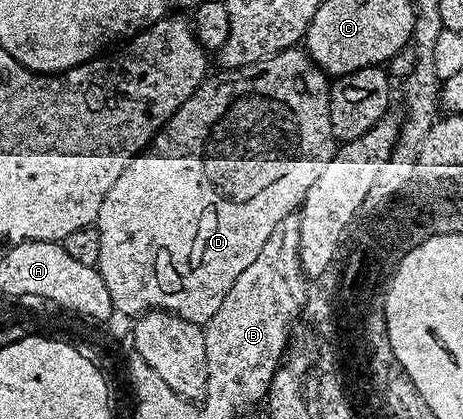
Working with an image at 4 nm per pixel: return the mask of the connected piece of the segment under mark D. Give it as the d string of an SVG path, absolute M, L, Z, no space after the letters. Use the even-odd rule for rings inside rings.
M294 48L284 50L275 56L271 56L267 60L259 60L255 64L247 64L243 68L235 68L234 70L222 69L220 73L221 75L210 73L208 77L206 77L205 81L201 84L201 88L195 91L194 94L169 117L169 121L157 131L148 149L140 154L133 155L133 158L127 164L127 168L123 168L123 176L119 176L119 180L115 180L115 184L111 186L111 192L107 192L107 196L103 198L103 205L99 208L99 216L95 223L95 229L98 232L99 238L99 260L96 264L96 268L107 284L107 292L111 292L113 309L118 315L133 314L132 316L140 316L150 310L168 310L169 313L177 314L188 322L207 324L213 319L215 312L219 312L219 304L223 304L223 300L227 296L227 292L231 292L235 280L239 280L239 276L243 276L243 272L247 272L247 264L254 262L259 256L259 252L263 252L263 244L267 244L267 240L271 240L271 236L276 232L279 228L279 224L286 216L294 213L294 211L300 207L307 196L307 192L311 188L311 184L315 184L315 180L319 180L319 175L323 173L323 168L327 168L329 161L334 158L335 139L332 132L331 116L329 115L329 91L331 82L327 77L326 71L322 70L321 67L309 57L304 49Z

